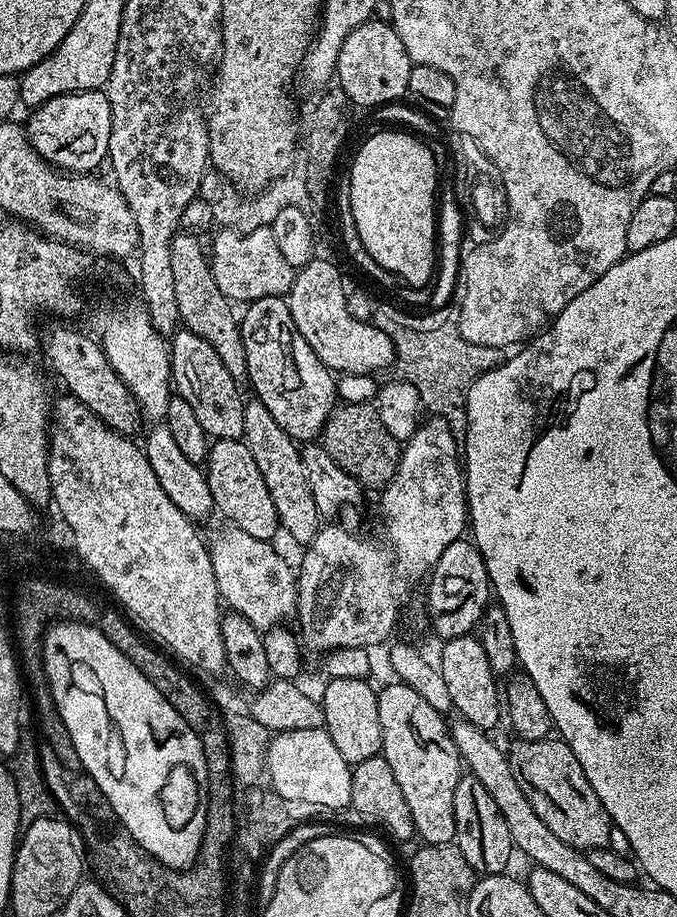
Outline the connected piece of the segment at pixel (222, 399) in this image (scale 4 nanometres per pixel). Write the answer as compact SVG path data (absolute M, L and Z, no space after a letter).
M181 327L170 337L170 355L172 358L172 384L175 395L186 398L202 430L212 440L238 440L243 437L242 414L245 397L240 396L241 385L230 378L230 370L218 358L206 338L198 338L189 328Z

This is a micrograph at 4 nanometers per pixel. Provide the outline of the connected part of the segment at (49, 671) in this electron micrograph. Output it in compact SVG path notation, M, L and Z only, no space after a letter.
M60 618L47 626L43 639L44 668L54 706L61 715L62 722L66 724L70 740L78 752L81 769L87 772L90 778L94 778L94 782L98 782L98 790L102 790L102 794L106 794L106 802L110 802L110 806L116 817L122 822L122 826L126 826L126 830L139 842L142 850L148 852L165 867L187 869L194 864L196 856L199 854L203 832L206 830L208 763L202 742L198 738L198 734L194 734L192 727L184 721L182 714L178 714L178 710L174 710L174 706L170 706L170 702L166 702L162 690L158 690L158 686L154 686L154 682L150 682L150 678L146 678L146 674L142 674L142 670L138 670L138 666L134 666L134 662L130 662L130 658L126 658L126 654L122 654L122 650L118 650L118 646L114 646L114 642L110 642L110 638L106 638L106 634L102 634L100 627L95 623L88 623L83 619Z

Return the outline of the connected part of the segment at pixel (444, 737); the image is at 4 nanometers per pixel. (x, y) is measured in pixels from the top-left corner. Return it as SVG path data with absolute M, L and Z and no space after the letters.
M401 682L388 684L378 692L378 722L382 722L382 755L390 762L394 778L410 806L416 836L424 844L450 844L456 839L454 822L454 790L462 775L460 751L454 742L450 724Z

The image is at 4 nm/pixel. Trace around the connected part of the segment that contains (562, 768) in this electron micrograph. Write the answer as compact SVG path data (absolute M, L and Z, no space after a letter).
M549 738L516 740L513 745L506 752L510 770L514 770L514 778L518 786L522 786L522 794L526 794L530 806L534 806L534 814L546 822L550 834L581 850L608 847L613 822L606 814L598 794L594 794L590 778L586 778L568 743L559 738Z

